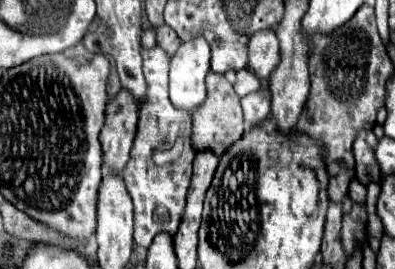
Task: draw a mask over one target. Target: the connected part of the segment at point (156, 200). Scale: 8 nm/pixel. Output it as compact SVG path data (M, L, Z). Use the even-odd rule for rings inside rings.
M156 45L152 49L140 49L144 57L144 79L146 97L140 105L138 129L130 151L130 161L122 171L126 189L134 201L134 241L136 245L148 247L154 235L166 231L176 233L182 209L186 207L186 191L192 177L192 115L184 109L176 109L168 99L168 65L170 57Z

